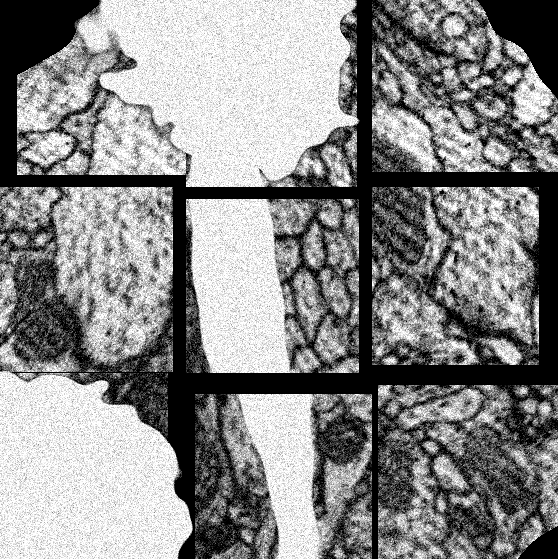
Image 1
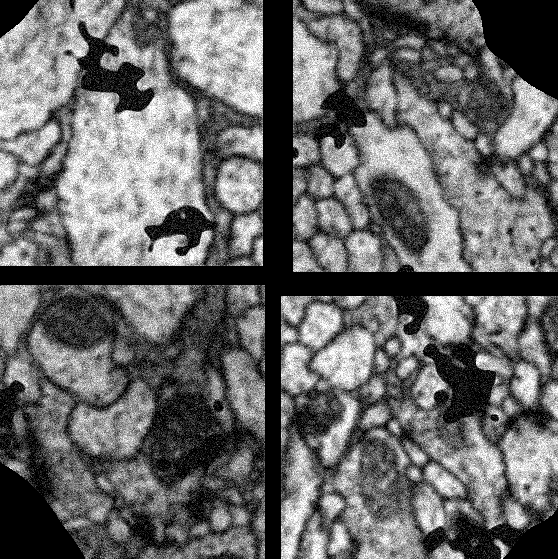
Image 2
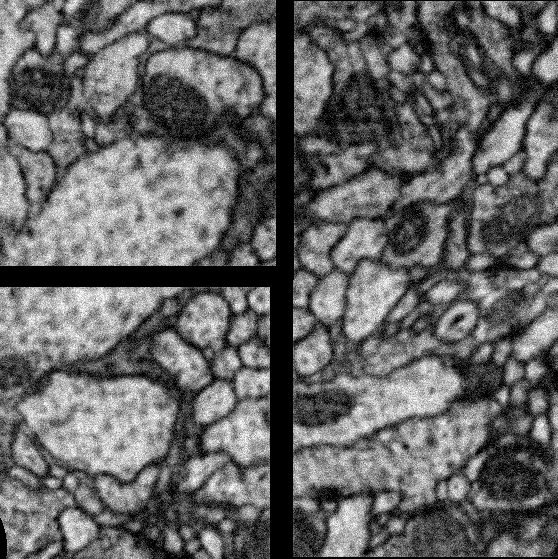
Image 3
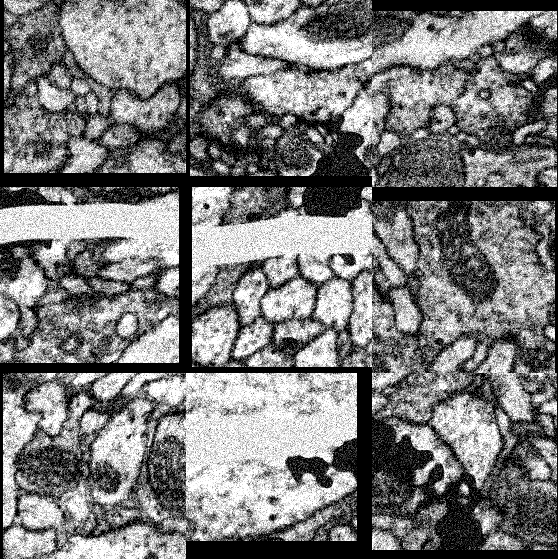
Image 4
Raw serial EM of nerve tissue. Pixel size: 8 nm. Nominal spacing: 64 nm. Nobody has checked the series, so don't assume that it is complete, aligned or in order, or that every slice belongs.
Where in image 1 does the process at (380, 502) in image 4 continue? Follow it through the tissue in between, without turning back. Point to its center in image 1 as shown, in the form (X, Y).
(37, 356)

